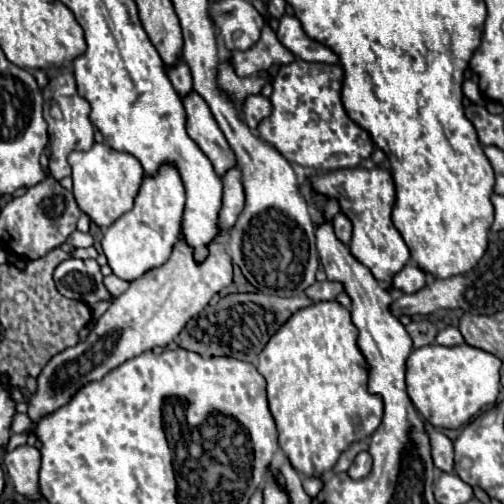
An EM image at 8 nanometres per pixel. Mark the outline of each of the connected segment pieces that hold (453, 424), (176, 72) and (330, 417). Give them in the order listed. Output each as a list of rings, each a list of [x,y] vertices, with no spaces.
[[[429,344],[415,348],[407,358],[407,394],[421,416],[435,428],[461,428],[483,406],[497,400],[499,368],[501,360],[497,356],[469,344],[451,348]]]
[[[181,60],[177,66],[167,68],[167,76],[169,76],[173,88],[175,88],[181,96],[185,96],[185,92],[191,92],[191,90],[193,90],[191,70],[189,70],[189,66],[187,66],[183,60]]]
[[[317,302],[297,310],[261,350],[257,370],[267,380],[269,408],[279,430],[279,446],[291,466],[303,476],[321,478],[325,472],[331,472],[341,452],[353,442],[369,438],[383,420],[383,400],[367,388],[369,364],[365,364],[365,356],[357,348],[357,328],[351,322],[349,310],[337,302]]]

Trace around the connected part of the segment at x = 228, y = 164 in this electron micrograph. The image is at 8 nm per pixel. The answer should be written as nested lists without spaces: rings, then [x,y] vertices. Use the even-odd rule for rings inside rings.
[[[191,92],[189,96],[185,96],[183,106],[187,112],[189,136],[199,144],[205,156],[213,162],[215,172],[219,176],[225,176],[225,172],[233,168],[233,164],[237,164],[237,158],[235,158],[235,152],[229,148],[229,142],[221,134],[209,106],[197,92]]]

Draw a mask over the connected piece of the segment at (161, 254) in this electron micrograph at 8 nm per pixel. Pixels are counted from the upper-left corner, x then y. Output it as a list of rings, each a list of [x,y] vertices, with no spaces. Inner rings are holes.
[[[161,166],[157,176],[145,176],[141,190],[135,198],[133,210],[123,214],[113,222],[103,236],[103,252],[113,274],[121,280],[133,282],[145,272],[165,264],[177,244],[181,232],[181,218],[185,206],[185,188],[179,178],[179,172],[173,166]]]

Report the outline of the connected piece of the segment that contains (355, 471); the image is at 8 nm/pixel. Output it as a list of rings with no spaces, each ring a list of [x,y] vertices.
[[[367,452],[357,454],[357,458],[353,460],[353,464],[351,464],[351,468],[349,468],[349,476],[351,476],[353,480],[361,480],[361,478],[365,478],[369,472],[371,472],[371,456],[369,456]]]

